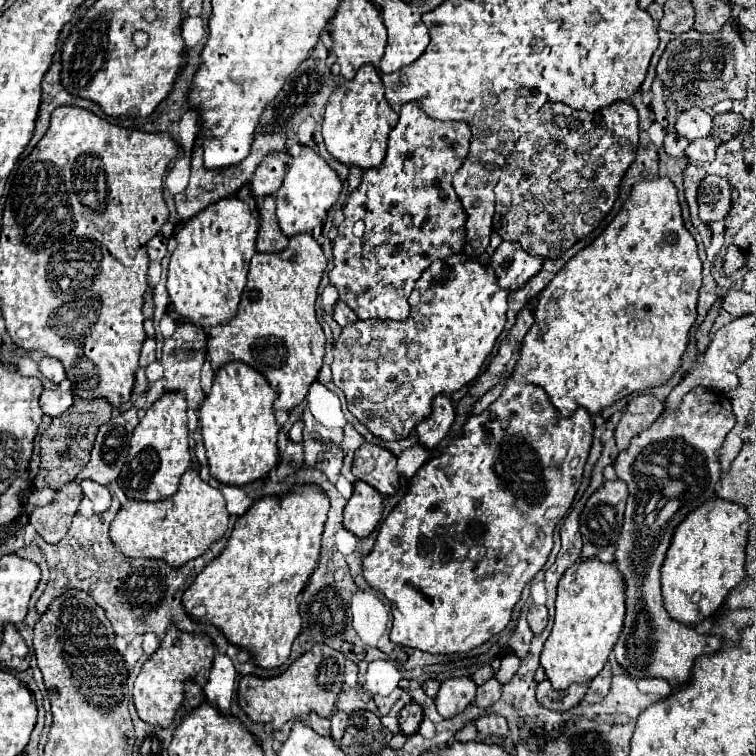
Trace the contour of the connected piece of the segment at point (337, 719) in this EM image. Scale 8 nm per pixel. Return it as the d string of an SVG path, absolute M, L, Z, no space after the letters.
M336 712L330 720L332 720L332 738L334 738L334 742L340 742L342 734L344 734L344 730L346 730L348 714L344 714L344 712Z

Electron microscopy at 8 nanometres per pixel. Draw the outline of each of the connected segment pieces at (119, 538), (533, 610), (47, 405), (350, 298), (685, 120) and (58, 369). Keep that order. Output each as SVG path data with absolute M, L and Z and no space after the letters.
M198 468L184 472L178 492L162 502L128 500L110 524L110 538L128 558L158 558L172 568L202 556L228 528L228 512L224 496L200 478Z
M532 604L530 610L528 610L528 624L530 624L534 634L540 634L546 628L546 624L548 624L548 610L546 610L546 606Z
M60 388L56 390L44 390L42 398L40 398L40 406L44 410L44 414L48 416L60 416L62 412L66 412L72 406L72 394L70 392L62 392Z
M408 102L402 106L400 110L400 120L398 124L392 128L390 138L388 138L388 152L386 158L382 162L380 168L372 168L366 170L362 176L360 186L348 196L342 212L344 212L344 222L338 226L338 238L334 240L334 268L330 272L330 282L332 286L336 286L340 300L348 302L348 306L356 312L356 316L360 320L368 320L368 318L380 318L380 320L406 320L410 306L408 306L408 296L414 288L414 282L420 278L420 274L438 258L446 258L452 254L460 254L460 250L464 248L464 210L460 210L460 200L456 198L456 192L452 188L452 174L460 168L460 162L464 162L464 158L468 156L468 146L470 146L470 128L466 122L442 122L442 120L434 120L428 118L428 114L424 114L424 110L420 110L420 106Z
M690 108L690 110L678 114L674 128L678 130L678 134L686 136L688 140L706 138L706 136L710 136L712 118L708 112L700 110L700 108Z
M44 356L44 358L40 360L40 372L42 372L46 378L50 378L52 382L56 382L56 384L60 384L60 382L66 378L64 368L62 368L62 362L56 360L56 358L52 358L52 356Z

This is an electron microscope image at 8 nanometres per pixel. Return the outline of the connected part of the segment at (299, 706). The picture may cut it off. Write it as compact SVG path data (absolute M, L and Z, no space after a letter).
M314 644L314 648L302 654L284 674L276 678L244 676L238 688L238 704L252 722L268 724L272 730L280 730L288 720L304 720L316 712L328 718L334 710L336 696L344 684L344 654L332 650L326 644Z

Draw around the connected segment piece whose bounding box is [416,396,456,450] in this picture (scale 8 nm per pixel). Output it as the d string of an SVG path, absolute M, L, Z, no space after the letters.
M436 396L432 402L432 414L416 426L420 444L430 450L436 448L442 442L442 438L446 438L446 434L450 432L454 416L456 414L454 414L452 400L448 396Z

